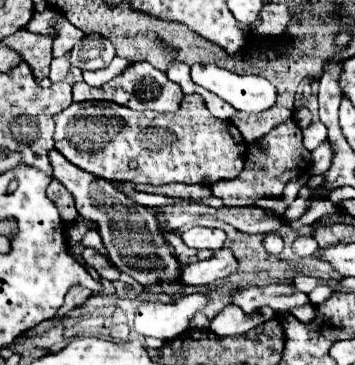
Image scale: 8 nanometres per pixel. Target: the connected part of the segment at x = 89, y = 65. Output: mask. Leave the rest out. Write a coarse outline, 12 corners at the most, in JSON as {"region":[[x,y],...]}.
{"region":[[87,35],[69,61],[81,71],[105,69],[115,49],[109,39]]}

